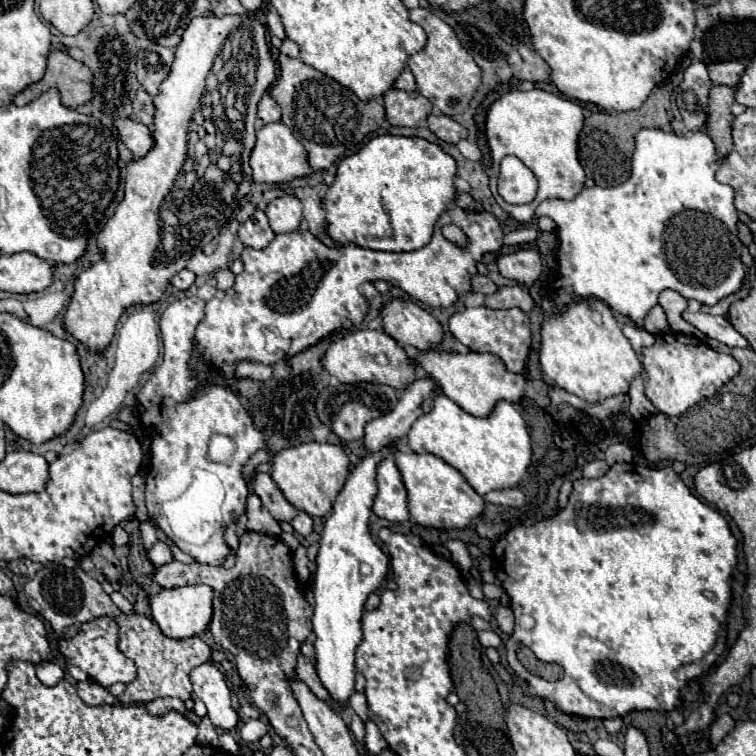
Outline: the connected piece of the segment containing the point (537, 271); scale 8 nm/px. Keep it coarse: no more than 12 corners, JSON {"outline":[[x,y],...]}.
{"outline":[[535,250],[501,256],[505,278],[531,286],[543,272]]}

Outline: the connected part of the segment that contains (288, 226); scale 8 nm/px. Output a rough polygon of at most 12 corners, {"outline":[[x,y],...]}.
{"outline":[[295,196],[269,202],[265,214],[275,234],[289,234],[303,220]]}

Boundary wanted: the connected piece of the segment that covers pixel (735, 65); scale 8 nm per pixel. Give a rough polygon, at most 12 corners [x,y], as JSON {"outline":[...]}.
{"outline":[[746,63],[713,64],[709,76],[715,84],[740,81]]}

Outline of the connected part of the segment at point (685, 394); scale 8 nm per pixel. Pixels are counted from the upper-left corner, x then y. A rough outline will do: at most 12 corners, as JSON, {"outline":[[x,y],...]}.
{"outline":[[659,334],[641,356],[645,396],[683,414],[739,374],[695,336]]}

